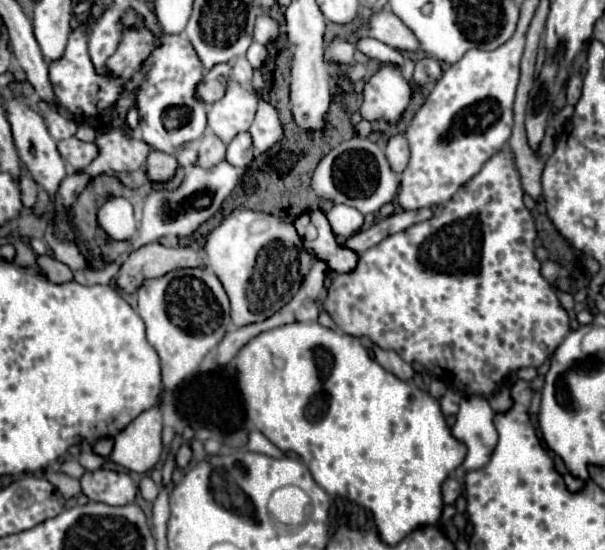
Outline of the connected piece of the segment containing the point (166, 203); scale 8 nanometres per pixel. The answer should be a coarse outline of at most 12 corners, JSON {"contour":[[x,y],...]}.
{"contour":[[229,161],[191,167],[145,199],[129,251],[187,237],[241,179]]}

